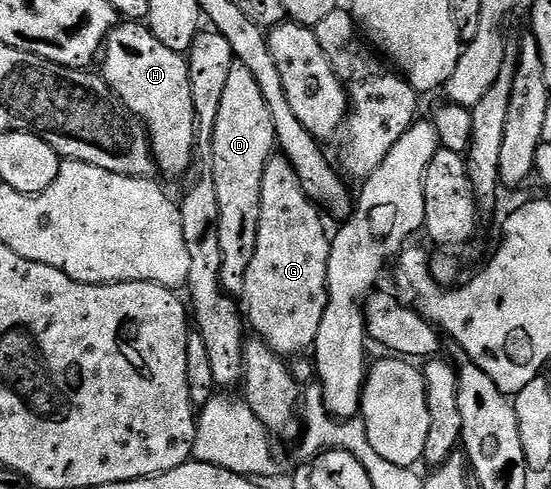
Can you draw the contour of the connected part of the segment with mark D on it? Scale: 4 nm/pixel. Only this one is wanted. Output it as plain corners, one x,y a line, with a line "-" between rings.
233,61
230,76
226,79
226,88
222,95
222,105
218,107
218,120
214,124
212,149
210,151
210,173
214,188
218,192
218,244
222,244
222,276
220,283
224,291
233,296
243,295
246,288
246,272
250,269
250,260
254,260
254,248
258,244
258,212
262,204
262,172
266,164
277,153
274,120
270,120
270,108
266,108
266,99
254,75
242,65

